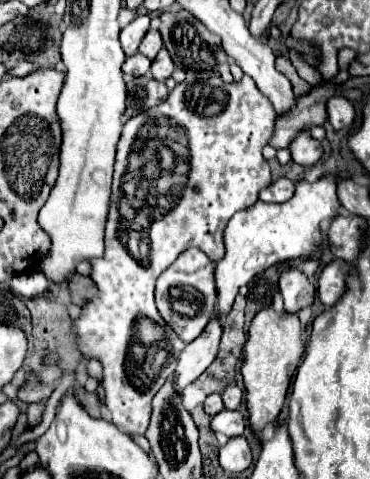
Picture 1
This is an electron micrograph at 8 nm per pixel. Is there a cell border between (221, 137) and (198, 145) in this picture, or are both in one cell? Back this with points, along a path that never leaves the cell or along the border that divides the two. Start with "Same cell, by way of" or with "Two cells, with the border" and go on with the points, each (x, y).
Same cell, by way of (217, 146), (203, 152)

